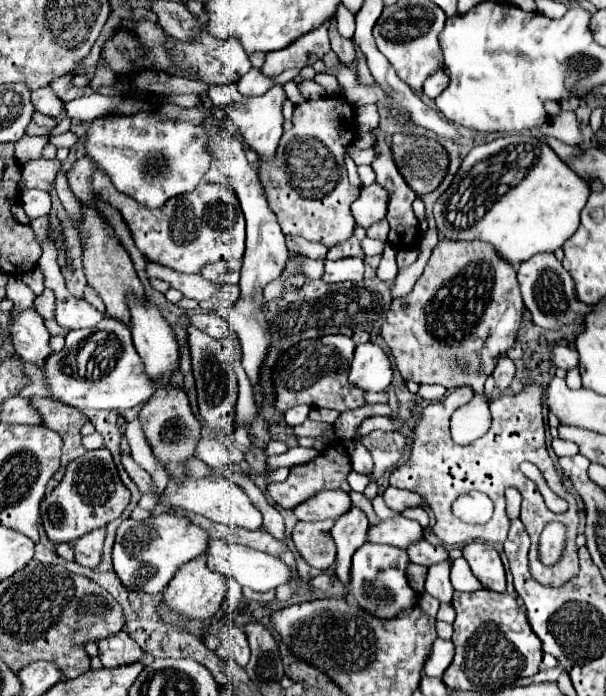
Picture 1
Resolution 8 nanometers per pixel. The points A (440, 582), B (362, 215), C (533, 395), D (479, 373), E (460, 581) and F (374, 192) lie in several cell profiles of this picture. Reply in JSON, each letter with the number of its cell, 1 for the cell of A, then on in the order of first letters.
{"A":1,"B":2,"C":3,"D":4,"E":5,"F":2}

